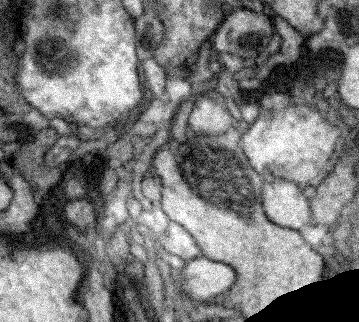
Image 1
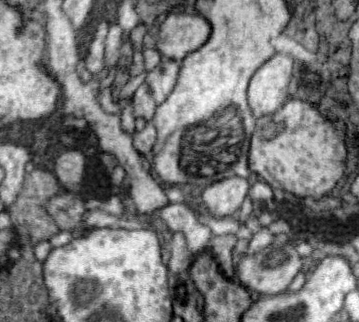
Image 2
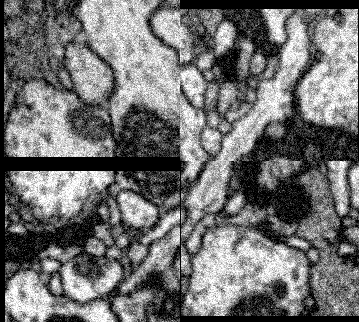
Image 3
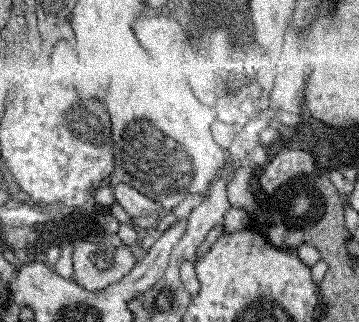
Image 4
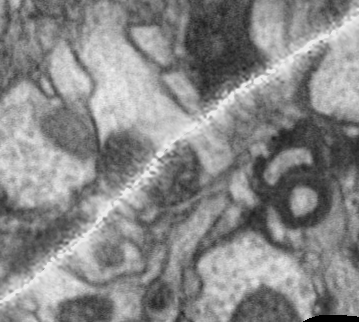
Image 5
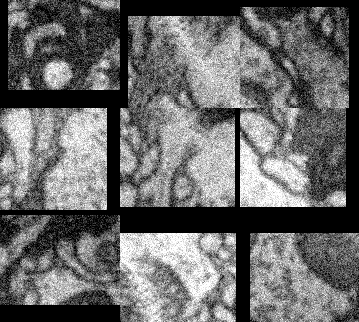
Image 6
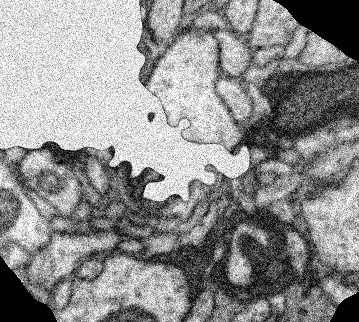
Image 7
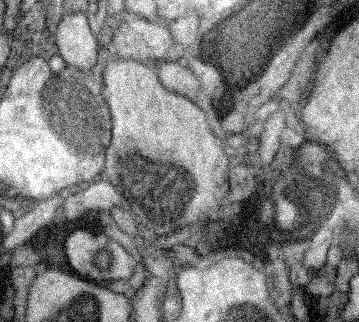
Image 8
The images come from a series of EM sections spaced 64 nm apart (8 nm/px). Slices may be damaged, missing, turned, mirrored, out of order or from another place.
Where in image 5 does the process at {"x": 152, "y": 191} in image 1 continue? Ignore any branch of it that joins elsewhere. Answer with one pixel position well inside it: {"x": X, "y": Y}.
{"x": 224, "y": 121}

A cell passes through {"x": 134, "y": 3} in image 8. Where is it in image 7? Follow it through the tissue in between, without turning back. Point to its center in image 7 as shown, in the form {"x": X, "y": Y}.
{"x": 240, "y": 12}

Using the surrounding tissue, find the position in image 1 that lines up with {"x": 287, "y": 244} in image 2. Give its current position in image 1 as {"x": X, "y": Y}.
{"x": 261, "y": 53}

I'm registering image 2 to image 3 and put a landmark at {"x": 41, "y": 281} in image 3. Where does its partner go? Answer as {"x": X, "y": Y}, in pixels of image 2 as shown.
{"x": 315, "y": 268}

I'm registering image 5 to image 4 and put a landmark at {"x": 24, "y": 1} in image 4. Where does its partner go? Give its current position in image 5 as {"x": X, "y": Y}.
{"x": 22, "y": 6}

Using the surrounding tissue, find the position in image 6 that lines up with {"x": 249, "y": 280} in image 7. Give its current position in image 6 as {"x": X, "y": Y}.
{"x": 68, "y": 74}

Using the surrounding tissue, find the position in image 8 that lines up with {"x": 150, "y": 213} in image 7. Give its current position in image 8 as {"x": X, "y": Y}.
{"x": 173, "y": 217}

